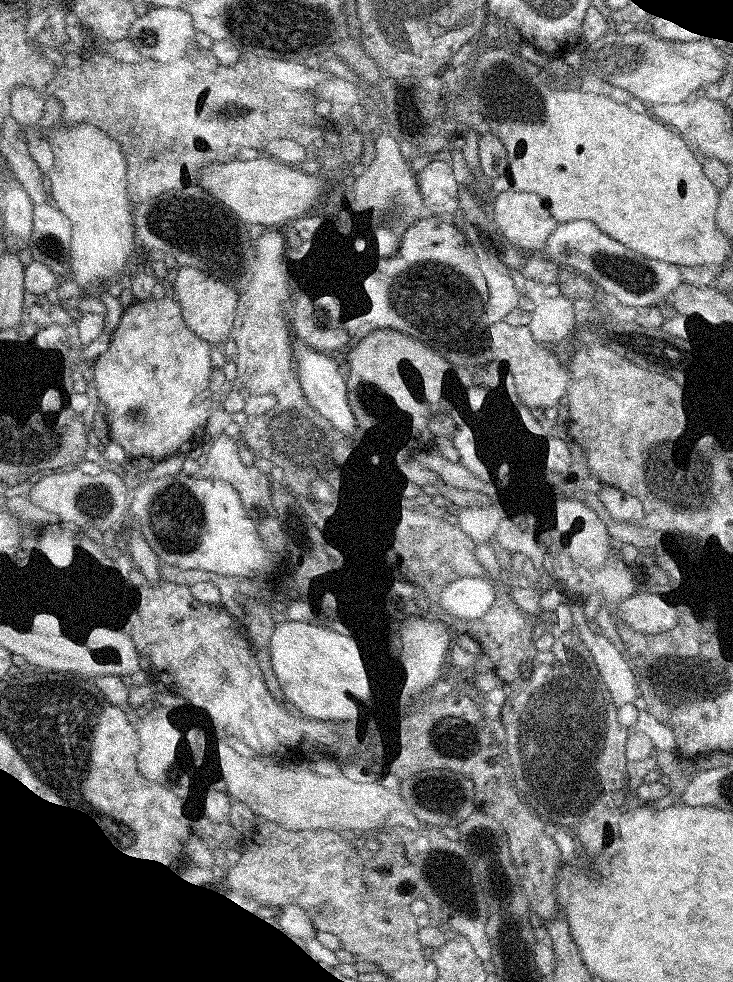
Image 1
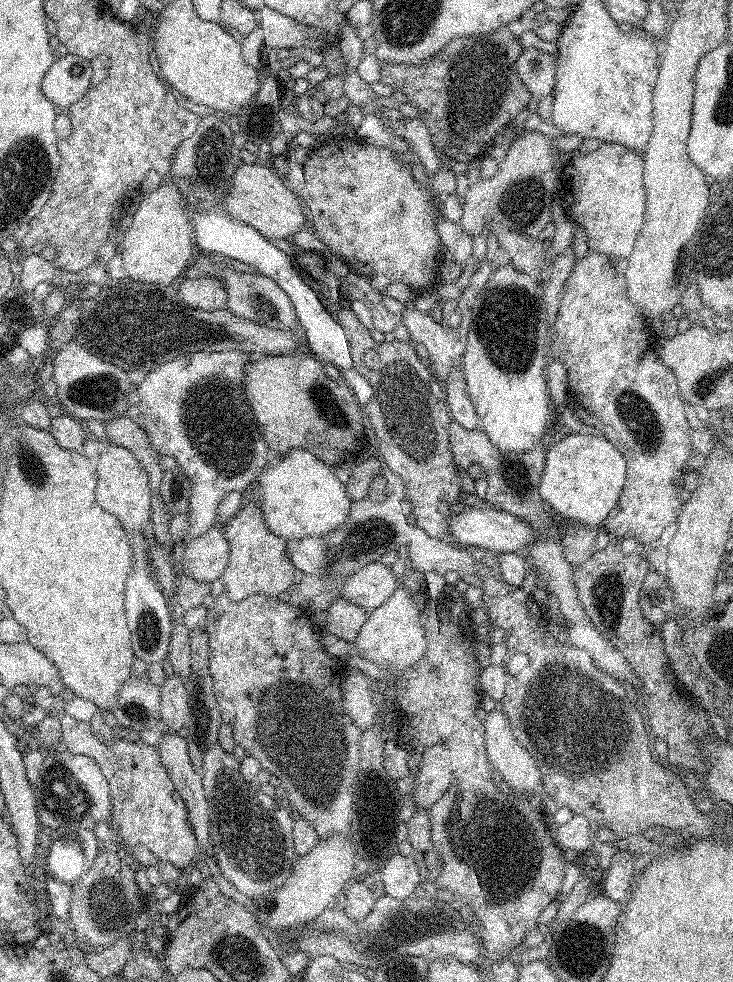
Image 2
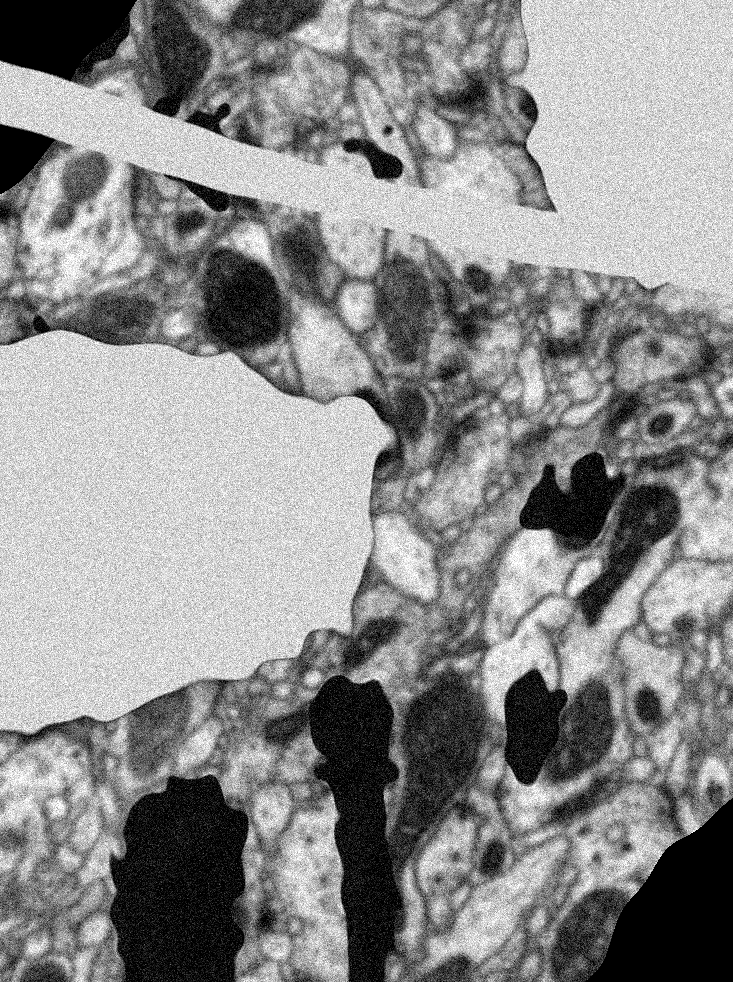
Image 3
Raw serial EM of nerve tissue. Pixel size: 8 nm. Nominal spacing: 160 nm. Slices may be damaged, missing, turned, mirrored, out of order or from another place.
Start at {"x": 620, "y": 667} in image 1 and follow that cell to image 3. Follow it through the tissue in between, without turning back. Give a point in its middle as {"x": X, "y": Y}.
{"x": 268, "y": 809}

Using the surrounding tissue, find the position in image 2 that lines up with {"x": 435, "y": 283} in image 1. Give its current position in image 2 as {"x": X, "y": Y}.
{"x": 197, "y": 401}

